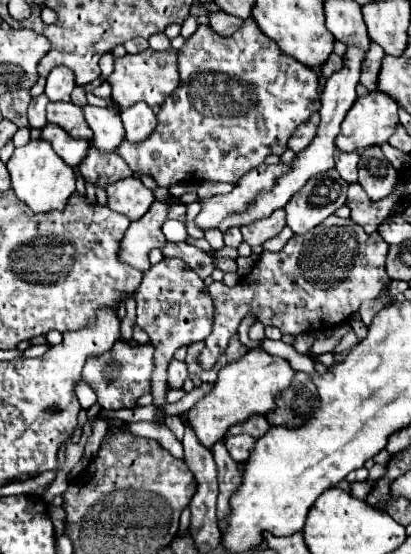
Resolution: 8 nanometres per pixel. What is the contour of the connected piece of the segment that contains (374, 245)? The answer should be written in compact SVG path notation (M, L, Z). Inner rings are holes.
M329 216L321 226L309 230L309 234L293 236L281 252L263 252L257 260L251 274L247 274L237 286L229 288L223 282L213 282L209 286L209 294L215 306L213 314L213 330L209 338L205 338L205 350L199 354L199 364L203 370L211 370L217 358L225 352L229 338L237 332L241 320L253 312L257 314L257 320L263 320L269 326L277 326L281 334L303 334L303 332L319 332L333 326L339 326L341 322L347 322L361 306L363 300L377 300L387 290L391 278L385 272L385 256L387 256L389 244L375 234L367 234L359 224L355 224L351 218L339 218Z

